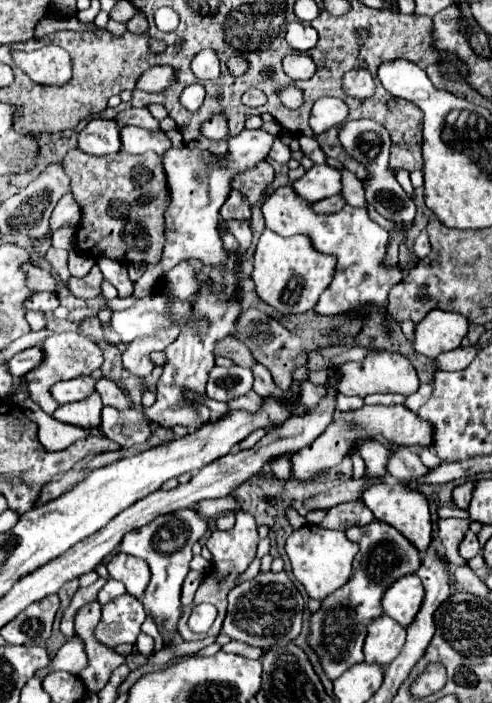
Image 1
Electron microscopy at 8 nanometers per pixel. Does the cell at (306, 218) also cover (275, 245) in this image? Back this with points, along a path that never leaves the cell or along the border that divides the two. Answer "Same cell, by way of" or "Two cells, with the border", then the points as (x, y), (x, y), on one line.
Two cells, with the border (265, 229), (273, 230), (276, 234), (283, 237), (298, 234), (307, 236), (310, 238), (312, 246), (318, 252), (335, 256), (337, 260), (336, 265)

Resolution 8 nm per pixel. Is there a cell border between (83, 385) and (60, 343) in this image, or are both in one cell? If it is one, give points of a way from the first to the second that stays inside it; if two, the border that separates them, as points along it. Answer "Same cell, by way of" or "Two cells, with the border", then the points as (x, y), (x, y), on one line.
Two cells, with the border (59, 405), (54, 400), (52, 394), (50, 394), (50, 388), (53, 388), (54, 384), (73, 380), (78, 378), (78, 376), (95, 376)

